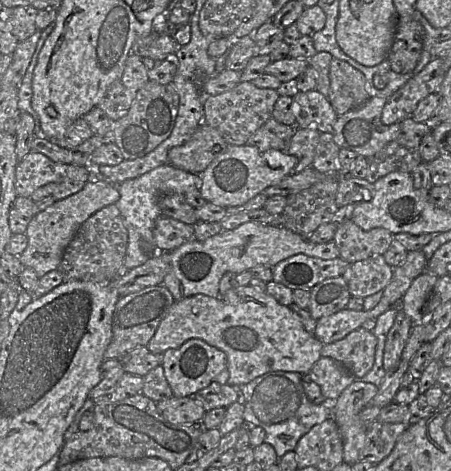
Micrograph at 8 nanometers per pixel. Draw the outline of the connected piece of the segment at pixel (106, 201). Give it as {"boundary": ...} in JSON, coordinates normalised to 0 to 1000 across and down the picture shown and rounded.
{"boundary":[[[202,361],[197,384],[177,406],[137,425],[126,425],[69,465],[55,493],[62,520],[42,541],[47,561],[58,569],[73,571],[86,590],[111,575],[126,573],[144,527],[177,480],[217,446],[257,433],[264,418],[259,391],[208,380]]]}

